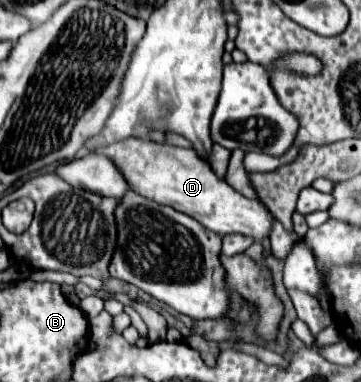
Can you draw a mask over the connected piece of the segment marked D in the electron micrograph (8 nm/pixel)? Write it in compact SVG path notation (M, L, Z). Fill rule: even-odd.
M124 139L120 143L98 149L110 157L122 175L140 195L196 219L208 231L220 237L230 233L240 233L252 237L254 241L268 239L274 225L274 215L256 199L248 199L220 179L212 167L196 155L194 149L182 149L168 143L154 143L150 139Z

